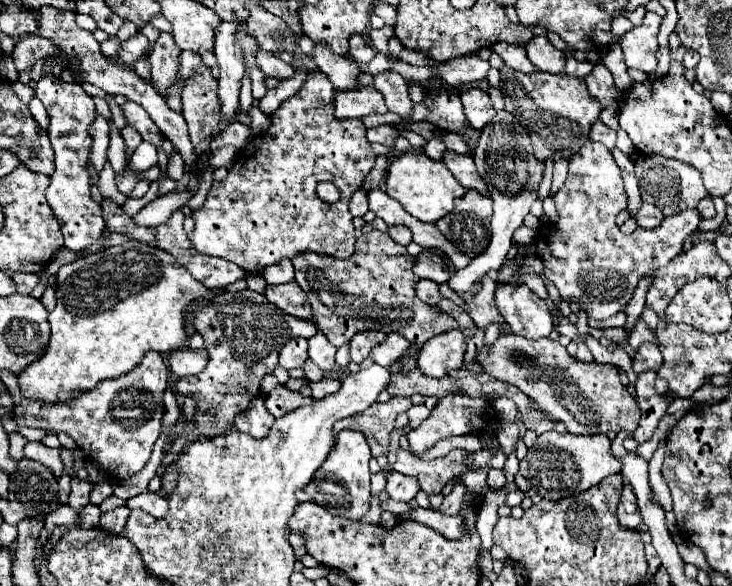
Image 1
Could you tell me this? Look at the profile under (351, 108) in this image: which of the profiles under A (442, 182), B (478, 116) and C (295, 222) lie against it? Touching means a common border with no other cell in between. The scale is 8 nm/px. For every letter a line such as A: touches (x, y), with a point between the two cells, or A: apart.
A: apart
B: apart
C: touches (334, 116)

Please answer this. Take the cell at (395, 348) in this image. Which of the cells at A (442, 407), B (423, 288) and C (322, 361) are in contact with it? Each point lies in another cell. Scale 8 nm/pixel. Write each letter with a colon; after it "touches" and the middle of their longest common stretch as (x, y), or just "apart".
A: apart
B: apart
C: apart

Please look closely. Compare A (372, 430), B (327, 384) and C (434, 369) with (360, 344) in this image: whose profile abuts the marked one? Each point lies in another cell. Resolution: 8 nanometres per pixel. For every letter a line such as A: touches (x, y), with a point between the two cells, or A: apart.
A: apart
B: apart
C: apart

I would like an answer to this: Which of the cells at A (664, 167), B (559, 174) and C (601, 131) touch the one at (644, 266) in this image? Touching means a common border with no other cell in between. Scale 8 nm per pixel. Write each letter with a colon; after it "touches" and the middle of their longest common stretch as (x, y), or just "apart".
A: touches (681, 211)
B: touches (565, 180)
C: touches (600, 142)

